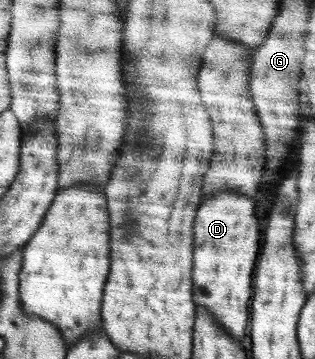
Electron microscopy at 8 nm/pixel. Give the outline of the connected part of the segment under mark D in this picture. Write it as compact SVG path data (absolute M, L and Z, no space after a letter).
M223 191L203 198L200 215L196 215L196 307L208 308L227 328L228 334L243 343L244 327L248 323L248 303L252 295L252 273L260 249L260 227L256 219L256 202L240 192Z

